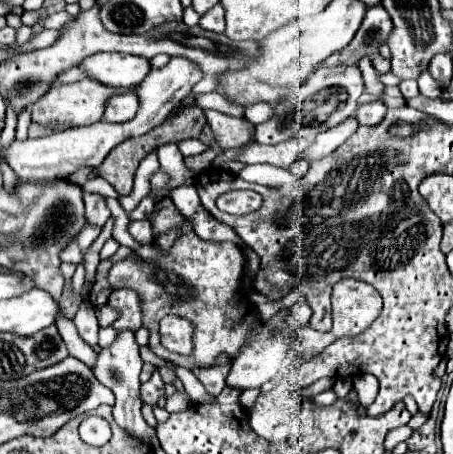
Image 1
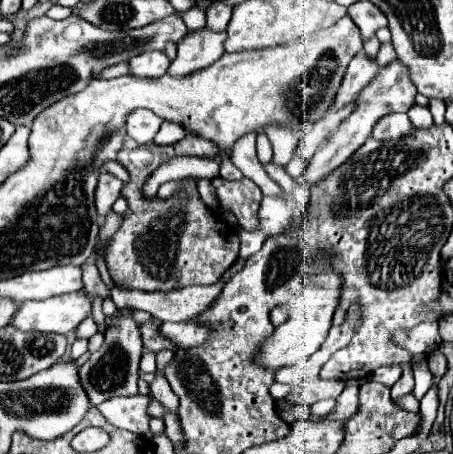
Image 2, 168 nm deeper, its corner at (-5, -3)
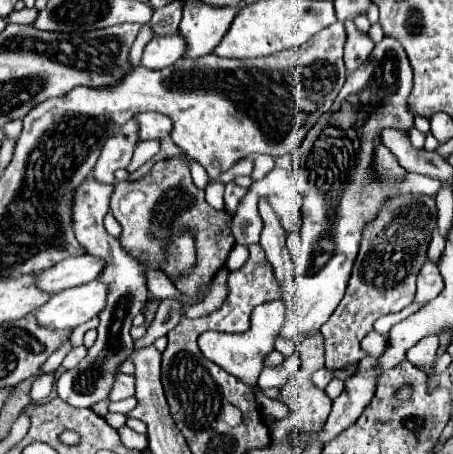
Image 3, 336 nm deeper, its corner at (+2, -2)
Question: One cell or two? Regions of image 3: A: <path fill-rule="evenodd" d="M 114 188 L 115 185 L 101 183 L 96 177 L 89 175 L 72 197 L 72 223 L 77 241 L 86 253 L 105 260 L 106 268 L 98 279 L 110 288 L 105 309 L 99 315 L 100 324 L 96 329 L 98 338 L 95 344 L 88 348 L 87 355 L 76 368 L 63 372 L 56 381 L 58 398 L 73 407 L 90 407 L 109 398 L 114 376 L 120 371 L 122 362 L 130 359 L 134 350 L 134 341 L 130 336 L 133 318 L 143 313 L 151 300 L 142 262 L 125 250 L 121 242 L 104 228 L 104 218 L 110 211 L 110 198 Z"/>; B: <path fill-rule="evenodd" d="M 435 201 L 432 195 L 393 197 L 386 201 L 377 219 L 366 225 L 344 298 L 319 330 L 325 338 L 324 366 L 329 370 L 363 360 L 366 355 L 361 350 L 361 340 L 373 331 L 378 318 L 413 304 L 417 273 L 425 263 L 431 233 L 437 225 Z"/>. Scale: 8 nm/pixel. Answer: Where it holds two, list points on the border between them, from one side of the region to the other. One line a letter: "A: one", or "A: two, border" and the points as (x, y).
A: one
B: one

